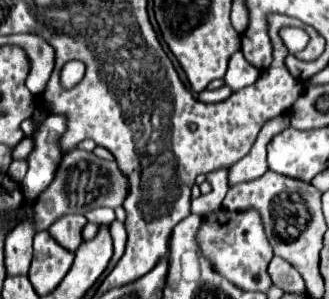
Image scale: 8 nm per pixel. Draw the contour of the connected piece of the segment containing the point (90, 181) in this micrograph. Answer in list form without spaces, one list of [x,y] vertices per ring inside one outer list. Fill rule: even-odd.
[[[84,140],[70,153],[66,153],[54,173],[52,183],[38,195],[34,201],[34,231],[48,229],[54,219],[66,215],[66,213],[82,213],[96,209],[96,207],[112,207],[116,209],[122,205],[126,193],[128,193],[128,183],[122,177],[122,173],[116,167],[116,161],[104,161],[94,155],[96,147],[94,141]],[[86,199],[86,203],[84,203]]]

